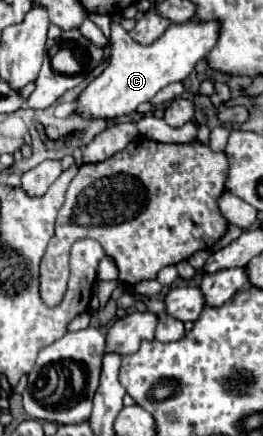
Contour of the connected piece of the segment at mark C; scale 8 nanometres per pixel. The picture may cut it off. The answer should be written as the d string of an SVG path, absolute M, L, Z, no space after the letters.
M111 16L111 42L113 42L113 46L111 46L109 66L103 70L101 76L97 76L83 90L83 94L79 96L77 112L81 116L87 116L87 118L119 118L119 116L131 114L133 110L137 110L137 106L141 102L149 102L167 84L185 80L195 70L197 62L205 60L207 54L215 48L219 34L221 34L221 22L219 20L187 20L185 24L171 24L161 38L157 38L153 44L143 46L129 36L129 32L115 20L115 16Z

